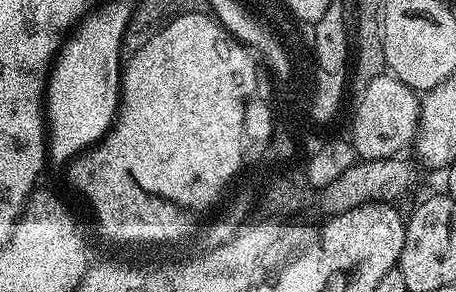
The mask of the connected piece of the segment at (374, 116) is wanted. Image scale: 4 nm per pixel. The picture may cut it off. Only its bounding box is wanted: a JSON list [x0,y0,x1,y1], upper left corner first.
[349,72,421,159]

